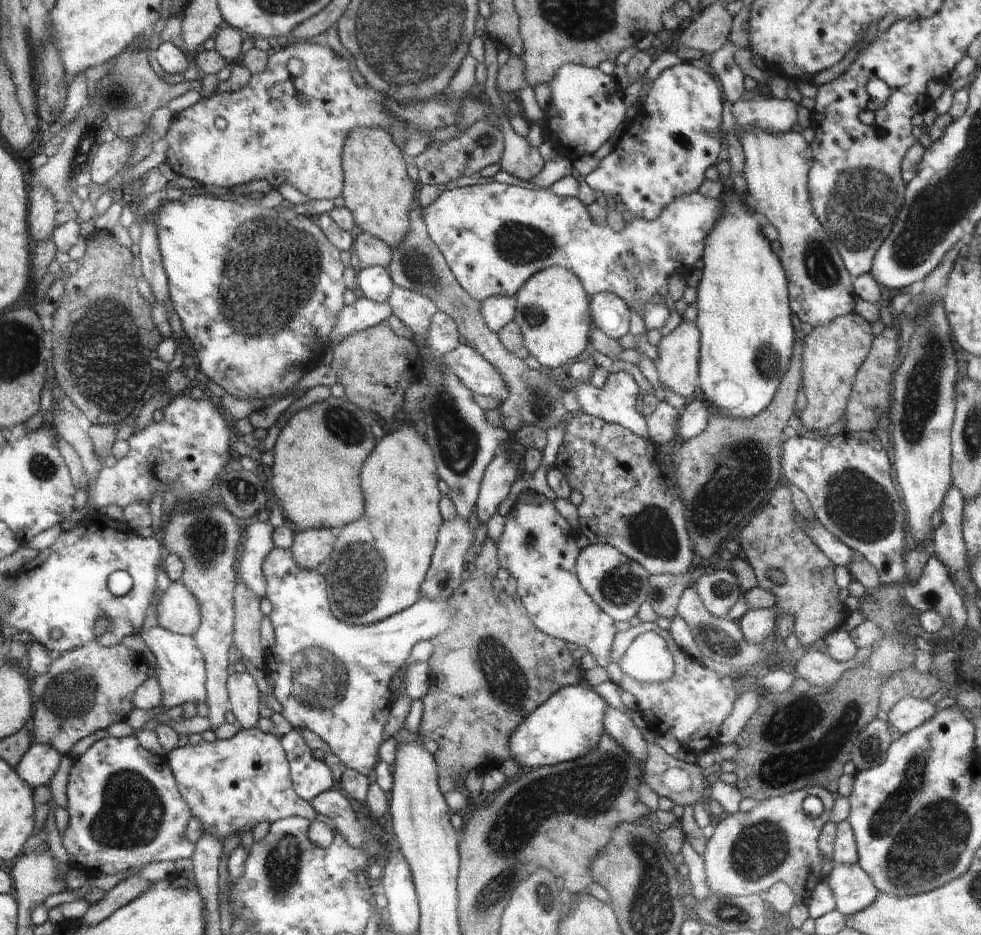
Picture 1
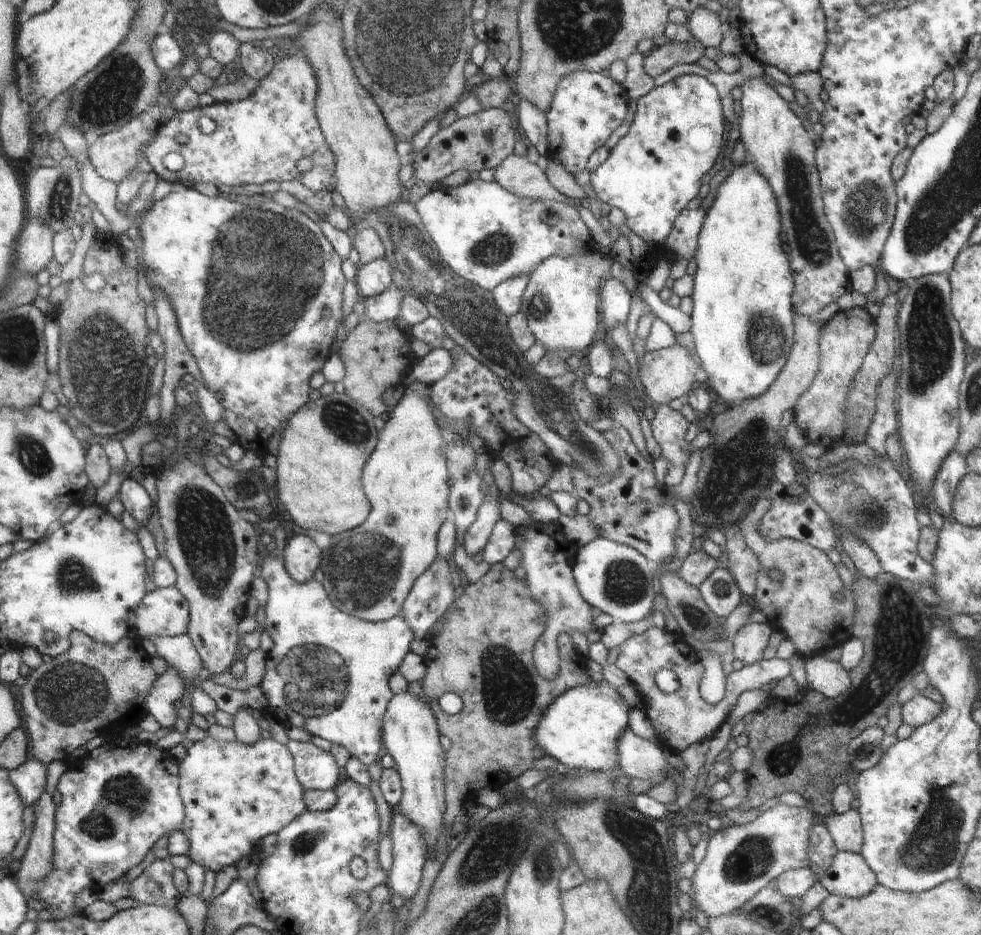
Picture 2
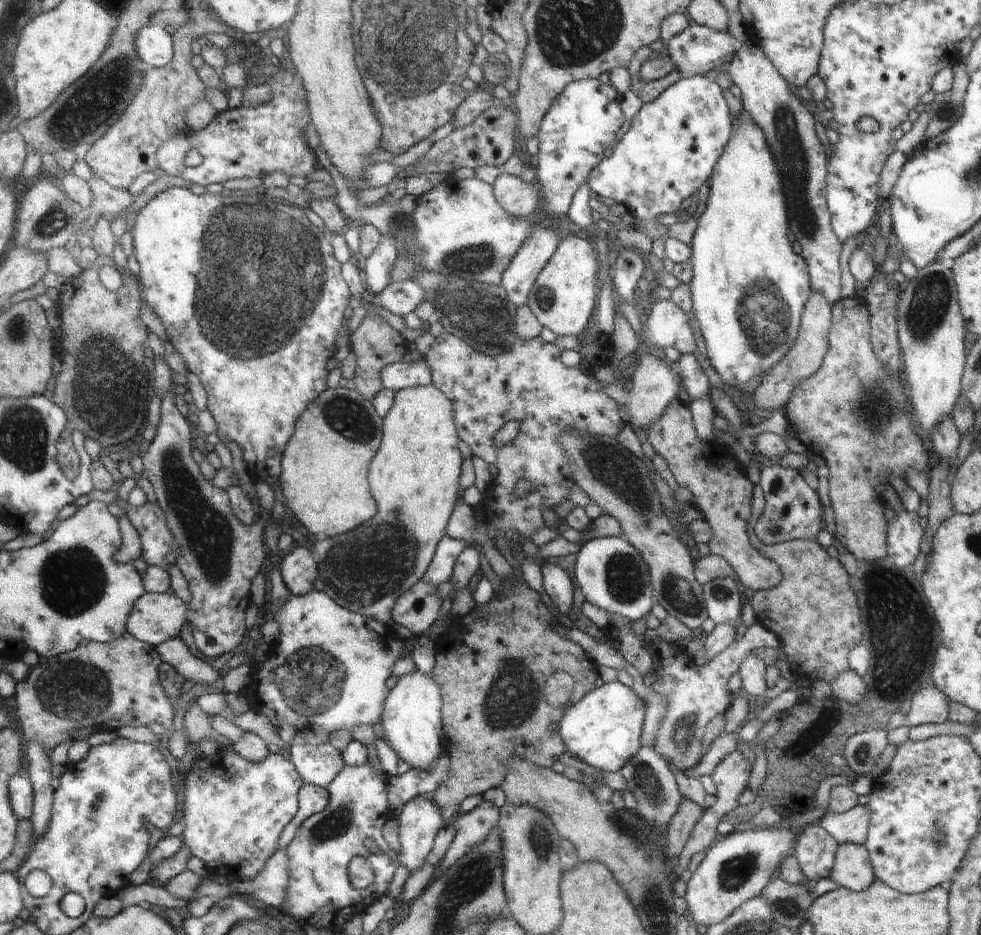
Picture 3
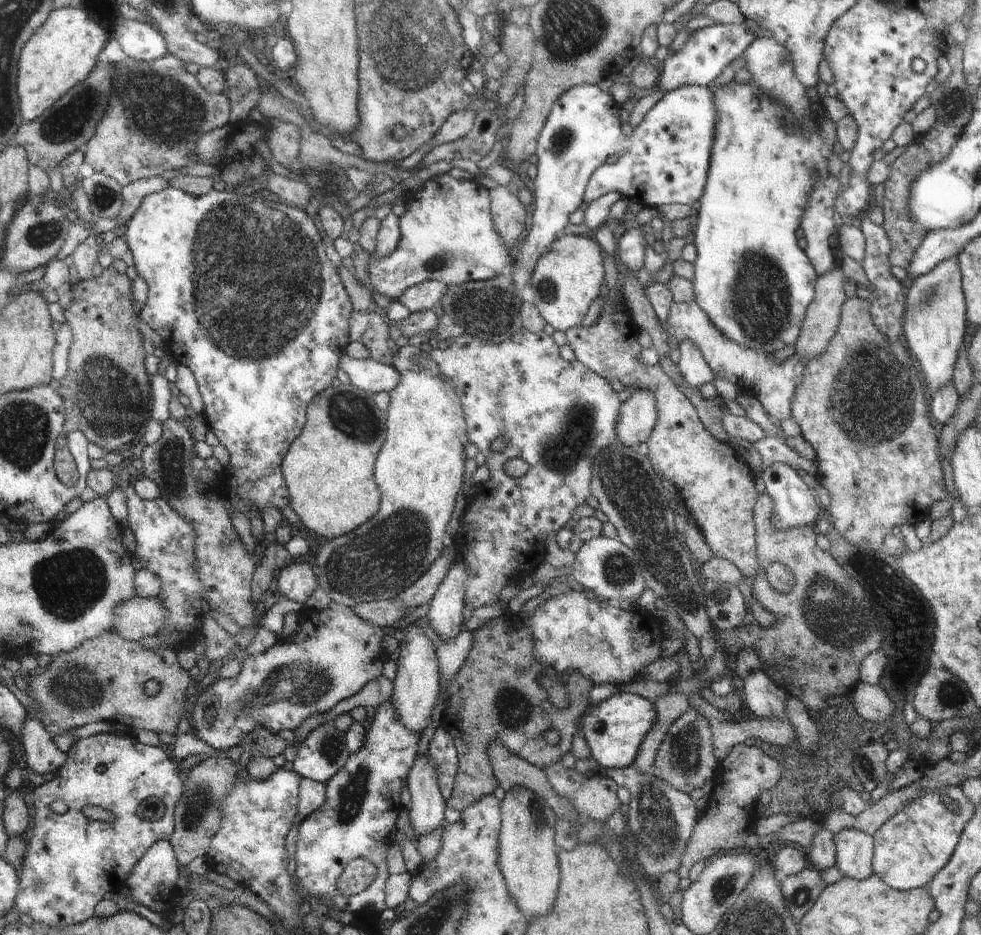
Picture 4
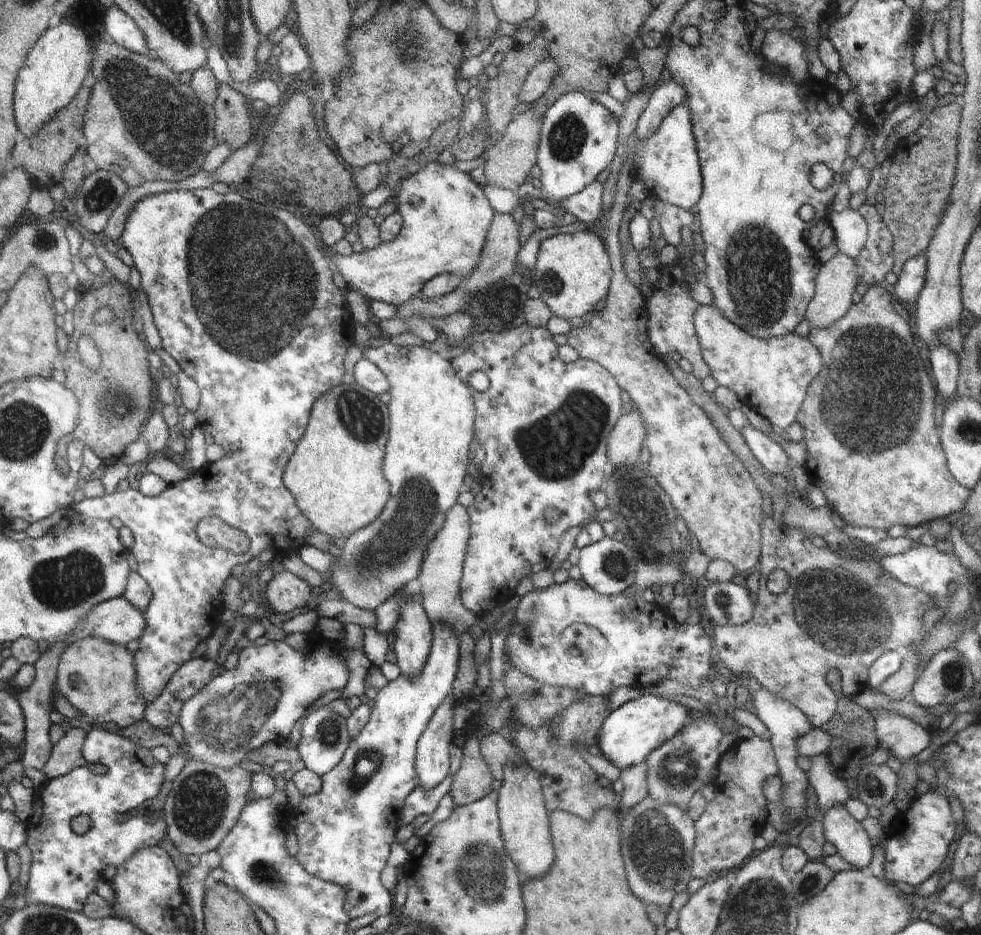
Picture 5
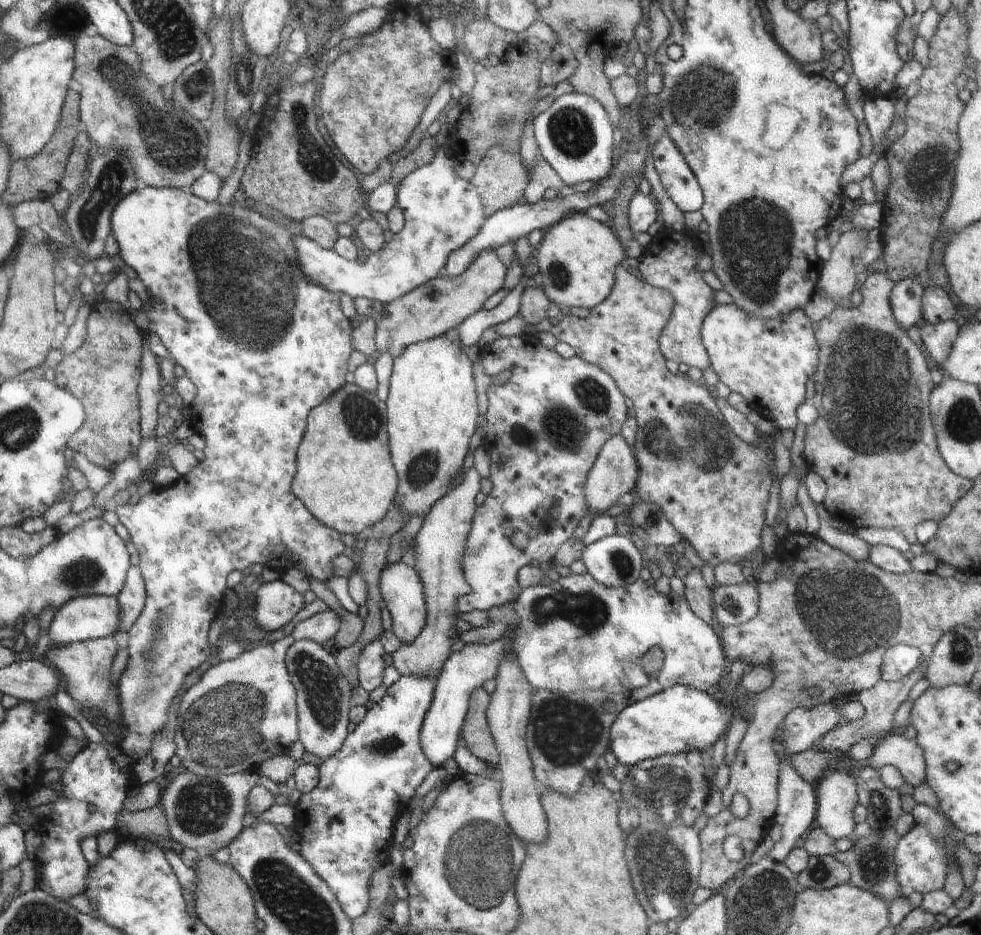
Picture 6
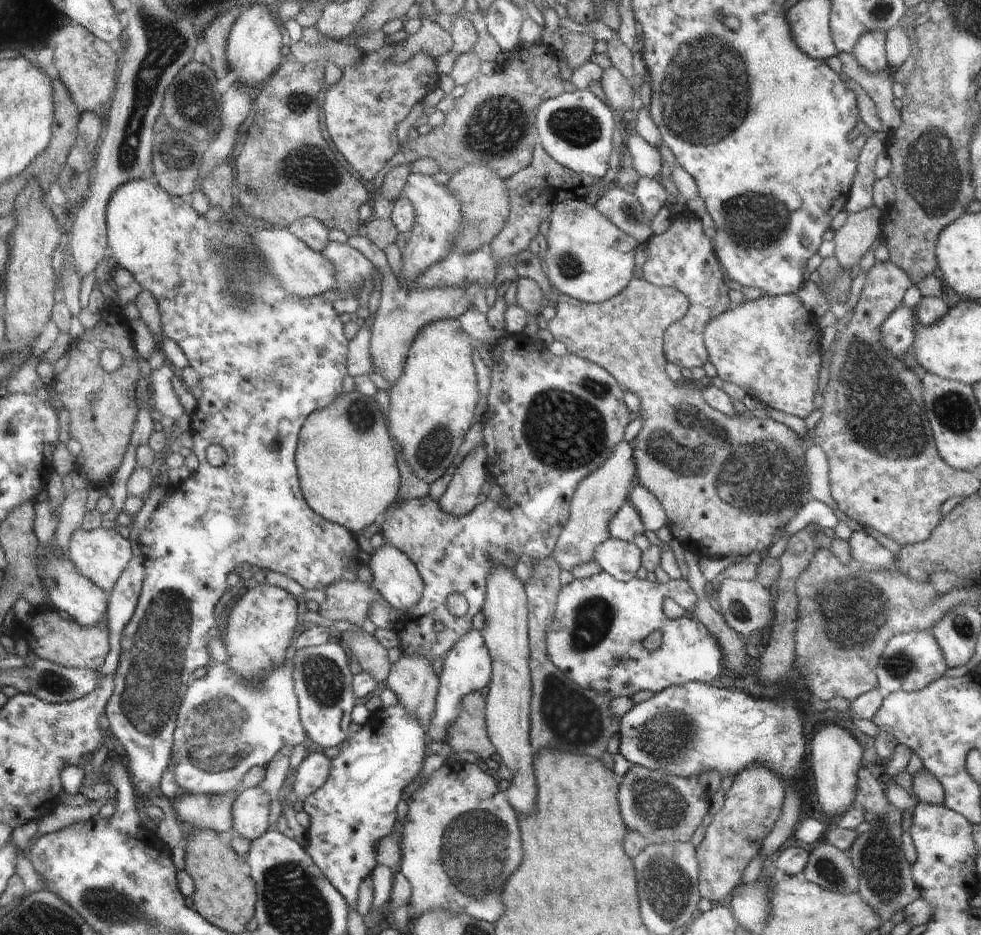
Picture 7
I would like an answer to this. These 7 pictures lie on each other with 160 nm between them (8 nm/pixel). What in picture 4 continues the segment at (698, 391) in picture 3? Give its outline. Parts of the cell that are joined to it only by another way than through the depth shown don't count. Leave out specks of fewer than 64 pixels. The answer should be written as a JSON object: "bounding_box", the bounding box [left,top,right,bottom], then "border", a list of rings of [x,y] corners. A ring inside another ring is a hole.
{"bounding_box":[678,340,716,388],"border":[[[691,340],[680,341],[679,350],[678,368],[688,384],[699,388],[702,384],[715,379],[716,376],[703,352]]]}

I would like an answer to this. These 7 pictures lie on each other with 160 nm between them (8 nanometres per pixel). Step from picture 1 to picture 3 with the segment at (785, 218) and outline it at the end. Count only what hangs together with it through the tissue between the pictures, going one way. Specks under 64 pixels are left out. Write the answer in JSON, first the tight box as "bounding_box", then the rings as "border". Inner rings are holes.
{"bounding_box":[727,41,842,305],"border":[[[750,41],[742,42],[742,46],[734,53],[733,59],[729,62],[727,70],[733,84],[741,90],[741,101],[743,110],[752,117],[755,125],[765,131],[769,146],[772,148],[773,157],[780,167],[782,180],[785,182],[785,198],[788,200],[789,225],[792,234],[802,246],[802,256],[808,263],[809,275],[812,279],[812,289],[822,291],[831,305],[838,302],[840,298],[840,252],[842,245],[838,242],[837,233],[833,230],[832,215],[828,207],[828,170],[826,168],[826,154],[824,148],[816,136],[814,118],[802,102],[792,94],[788,82],[782,78],[780,71],[773,65],[773,62],[766,56],[761,46],[754,46]]]}

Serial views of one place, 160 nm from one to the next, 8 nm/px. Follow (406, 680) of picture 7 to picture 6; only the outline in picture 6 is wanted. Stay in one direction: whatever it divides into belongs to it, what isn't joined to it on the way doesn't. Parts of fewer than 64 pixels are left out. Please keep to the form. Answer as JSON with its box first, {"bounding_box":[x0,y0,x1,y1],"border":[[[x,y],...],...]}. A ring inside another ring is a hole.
{"bounding_box":[393,466,480,679],"border":[[[472,466],[468,472],[464,473],[462,480],[451,490],[446,496],[442,497],[430,510],[430,514],[423,518],[422,526],[415,536],[414,550],[414,570],[421,577],[424,583],[425,598],[428,600],[428,620],[425,622],[425,628],[420,636],[411,643],[402,644],[398,650],[393,652],[393,667],[401,674],[401,676],[420,676],[422,679],[434,679],[438,677],[445,668],[445,662],[454,654],[454,643],[458,642],[458,638],[464,639],[462,630],[458,630],[458,618],[462,618],[462,614],[458,614],[457,602],[462,595],[468,594],[470,591],[469,582],[466,582],[462,562],[465,554],[466,544],[468,542],[473,518],[476,516],[477,505],[474,501],[476,494],[480,492],[480,474]]]}

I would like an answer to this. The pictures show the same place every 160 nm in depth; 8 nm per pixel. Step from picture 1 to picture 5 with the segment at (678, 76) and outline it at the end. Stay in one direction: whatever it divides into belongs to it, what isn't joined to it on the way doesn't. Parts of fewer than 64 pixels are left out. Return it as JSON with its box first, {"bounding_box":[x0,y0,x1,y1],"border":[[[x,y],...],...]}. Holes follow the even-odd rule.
{"bounding_box":[560,103,704,226],"border":[[[685,103],[676,106],[662,120],[658,130],[650,138],[644,139],[642,144],[640,159],[634,172],[636,182],[641,181],[646,185],[650,198],[683,210],[696,205],[704,193],[704,176],[690,108]],[[594,182],[594,185],[586,186],[581,193],[560,202],[560,206],[564,208],[565,213],[571,214],[576,220],[595,226],[601,218],[602,195],[602,182]]]}

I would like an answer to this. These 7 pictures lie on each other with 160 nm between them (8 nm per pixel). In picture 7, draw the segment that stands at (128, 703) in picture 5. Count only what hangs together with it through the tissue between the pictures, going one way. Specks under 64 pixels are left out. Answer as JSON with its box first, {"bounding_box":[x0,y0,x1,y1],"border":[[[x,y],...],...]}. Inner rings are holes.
{"bounding_box":[10,608,109,669],"border":[[[33,608],[28,622],[15,622],[10,635],[21,637],[30,646],[30,653],[36,653],[36,658],[43,658],[65,667],[80,667],[81,669],[100,669],[109,654],[109,625],[104,616],[96,625],[84,626],[76,620],[64,618],[58,614],[58,608]]]}

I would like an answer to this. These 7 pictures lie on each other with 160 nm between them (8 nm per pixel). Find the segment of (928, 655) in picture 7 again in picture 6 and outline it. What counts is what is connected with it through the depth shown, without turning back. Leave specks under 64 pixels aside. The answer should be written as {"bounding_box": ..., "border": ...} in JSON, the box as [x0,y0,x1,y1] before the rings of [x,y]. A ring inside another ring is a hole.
{"bounding_box":[881,643,926,683],"border":[[[898,643],[898,646],[893,646],[885,653],[881,680],[889,683],[902,680],[920,667],[926,657],[919,648]]]}

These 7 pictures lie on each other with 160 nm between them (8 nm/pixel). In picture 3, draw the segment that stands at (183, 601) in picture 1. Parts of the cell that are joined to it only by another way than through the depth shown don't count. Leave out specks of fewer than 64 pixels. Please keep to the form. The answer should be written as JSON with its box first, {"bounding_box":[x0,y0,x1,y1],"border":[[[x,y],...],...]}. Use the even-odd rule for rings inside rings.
{"bounding_box":[126,590,187,647],"border":[[[171,590],[168,593],[145,593],[129,614],[126,632],[156,647],[164,640],[178,636],[187,609],[187,604]]]}

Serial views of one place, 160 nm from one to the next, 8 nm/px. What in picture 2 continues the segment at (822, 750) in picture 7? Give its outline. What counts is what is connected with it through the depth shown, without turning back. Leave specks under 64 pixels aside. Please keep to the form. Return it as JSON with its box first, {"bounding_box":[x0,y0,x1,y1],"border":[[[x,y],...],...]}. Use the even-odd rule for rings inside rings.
{"bounding_box":[817,851,878,899],"border":[[[837,851],[826,873],[817,877],[830,895],[859,899],[878,885],[869,863],[860,853]]]}

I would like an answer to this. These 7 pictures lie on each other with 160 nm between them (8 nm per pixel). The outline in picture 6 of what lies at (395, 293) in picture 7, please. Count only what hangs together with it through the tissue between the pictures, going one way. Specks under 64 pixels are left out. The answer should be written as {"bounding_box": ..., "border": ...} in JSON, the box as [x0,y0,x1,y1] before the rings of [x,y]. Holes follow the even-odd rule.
{"bounding_box":[375,251,506,359],"border":[[[484,251],[459,275],[434,277],[391,303],[386,303],[380,318],[375,321],[375,345],[378,353],[386,352],[395,359],[414,343],[445,335],[450,328],[456,328],[477,313],[494,292],[503,288],[504,278],[506,266],[494,252]]]}

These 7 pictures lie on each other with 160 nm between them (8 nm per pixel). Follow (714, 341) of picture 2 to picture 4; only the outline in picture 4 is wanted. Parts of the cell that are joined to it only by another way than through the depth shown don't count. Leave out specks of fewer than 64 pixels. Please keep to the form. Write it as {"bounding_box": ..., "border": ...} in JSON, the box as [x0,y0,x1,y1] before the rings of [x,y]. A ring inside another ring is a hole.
{"bounding_box":[689,81,838,356],"border":[[[732,81],[710,90],[716,98],[720,118],[716,124],[708,185],[698,210],[698,224],[689,238],[697,251],[692,281],[695,302],[726,338],[772,356],[776,350],[796,344],[801,334],[800,326],[815,298],[816,272],[809,256],[796,244],[796,230],[800,226],[800,204],[805,214],[812,190],[820,180],[816,166],[828,166],[832,152],[838,150],[836,126],[831,119],[822,122],[818,132],[787,130],[783,117],[792,120],[790,110],[784,113],[782,106],[762,94],[752,82],[737,84]]]}

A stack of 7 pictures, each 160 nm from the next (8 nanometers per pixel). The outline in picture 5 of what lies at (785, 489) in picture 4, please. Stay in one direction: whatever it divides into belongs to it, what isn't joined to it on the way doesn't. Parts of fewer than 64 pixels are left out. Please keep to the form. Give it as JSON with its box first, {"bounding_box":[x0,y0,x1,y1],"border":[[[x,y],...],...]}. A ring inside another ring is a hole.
{"bounding_box":[740,423,790,477],"border":[[[749,423],[740,430],[752,455],[762,464],[770,474],[779,474],[786,477],[790,460],[782,450],[781,445],[775,444],[769,436],[756,430]]]}

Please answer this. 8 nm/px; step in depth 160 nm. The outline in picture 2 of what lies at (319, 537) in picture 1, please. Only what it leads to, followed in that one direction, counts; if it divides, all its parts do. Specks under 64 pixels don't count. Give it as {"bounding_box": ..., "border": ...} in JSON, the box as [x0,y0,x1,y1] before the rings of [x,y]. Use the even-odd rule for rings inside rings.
{"bounding_box":[283,535,322,583],"border":[[[294,535],[290,540],[284,540],[283,556],[285,569],[298,583],[314,579],[314,572],[322,562],[322,550],[314,540],[306,535]]]}

